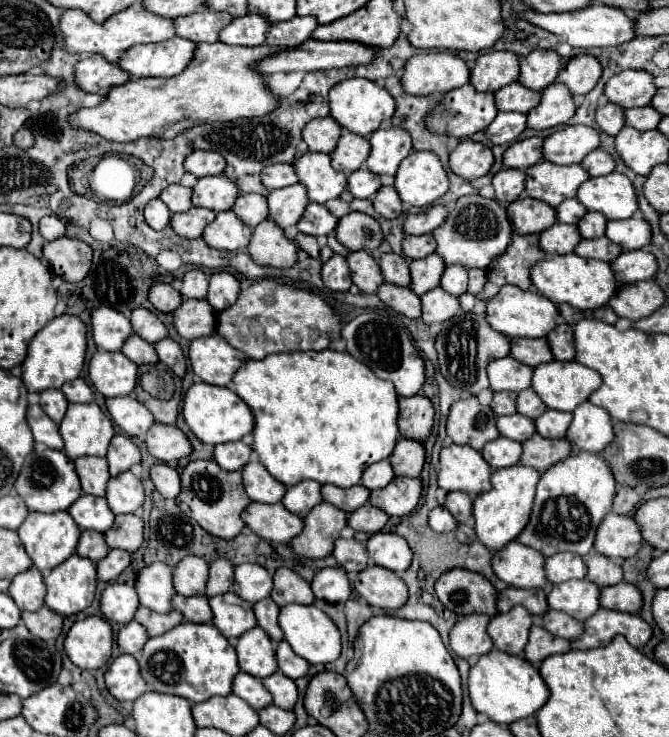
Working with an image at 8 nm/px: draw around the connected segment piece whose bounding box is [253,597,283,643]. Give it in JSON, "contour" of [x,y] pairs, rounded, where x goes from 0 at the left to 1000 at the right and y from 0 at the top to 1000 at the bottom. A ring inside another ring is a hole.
{"contour":[[[390,813],[378,821],[381,837],[384,837],[384,848],[405,864],[405,870],[420,870],[423,859],[414,848],[414,834],[417,834],[417,821],[408,818],[408,813]]]}

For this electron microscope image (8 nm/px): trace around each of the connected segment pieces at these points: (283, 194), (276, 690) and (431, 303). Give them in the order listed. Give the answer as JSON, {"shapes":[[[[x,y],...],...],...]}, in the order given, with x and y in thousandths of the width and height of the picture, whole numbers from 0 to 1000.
{"shapes":[[[[441,248],[423,256],[408,256],[399,265],[399,275],[402,297],[408,297],[420,311],[429,311],[447,300],[462,270],[456,267],[456,254],[450,248]]],[[[411,910],[405,919],[396,919],[390,927],[408,943],[408,957],[420,962],[438,962],[444,951],[444,932],[438,921],[426,919],[420,910]]],[[[650,389],[629,403],[629,419],[632,419],[629,433],[638,441],[662,438],[686,422],[686,408],[683,408],[683,403],[671,403],[671,398]]]]}

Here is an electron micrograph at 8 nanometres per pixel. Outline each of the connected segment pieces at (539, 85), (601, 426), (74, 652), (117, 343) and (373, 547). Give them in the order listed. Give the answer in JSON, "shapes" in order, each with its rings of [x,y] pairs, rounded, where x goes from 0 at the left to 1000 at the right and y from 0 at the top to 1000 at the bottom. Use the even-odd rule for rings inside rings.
{"shapes":[[[[800,66],[791,75],[776,77],[776,88],[779,99],[773,110],[788,121],[809,123],[830,110],[833,99],[842,94],[842,80],[830,69]]],[[[874,544],[857,558],[857,571],[848,582],[848,596],[868,612],[895,615],[916,598],[916,574],[904,555]]],[[[127,837],[109,845],[97,870],[94,870],[100,891],[127,910],[142,910],[160,900],[169,878],[169,856],[166,848],[145,837]]],[[[145,417],[136,425],[136,452],[148,476],[178,476],[199,452],[193,433],[169,417]]],[[[561,723],[549,734],[549,750],[561,767],[572,767],[575,772],[599,780],[617,756],[608,734],[593,729],[590,723]]]]}

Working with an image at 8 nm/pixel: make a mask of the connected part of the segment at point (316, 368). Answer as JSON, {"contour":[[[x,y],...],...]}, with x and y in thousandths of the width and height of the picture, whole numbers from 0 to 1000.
{"contour":[[[483,474],[483,476],[453,476],[453,479],[414,479],[414,482],[399,482],[396,487],[369,487],[366,495],[360,501],[351,503],[342,528],[351,531],[375,555],[378,566],[381,566],[381,579],[378,579],[378,612],[387,615],[390,628],[396,631],[396,636],[423,658],[441,658],[447,653],[456,650],[468,650],[477,653],[480,658],[495,655],[504,661],[528,661],[540,653],[543,639],[555,631],[564,628],[570,623],[578,623],[596,596],[596,585],[593,585],[593,533],[587,528],[587,522],[581,522],[581,517],[570,517],[564,509],[558,509],[558,503],[543,495],[540,490],[528,487],[522,479],[510,479],[510,476],[495,476],[495,474]]]}

